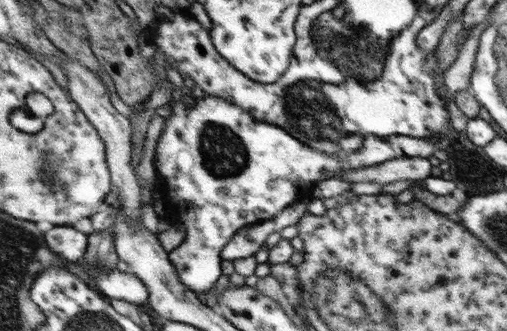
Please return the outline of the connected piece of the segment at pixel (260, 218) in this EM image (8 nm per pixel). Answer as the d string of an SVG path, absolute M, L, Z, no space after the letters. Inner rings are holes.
M195 94L193 106L187 106L180 99L171 103L172 115L167 118L167 127L161 135L155 161L157 171L162 173L163 197L169 203L168 214L181 221L187 229L183 242L170 253L171 262L179 273L181 282L193 292L207 292L219 281L221 273L221 252L240 231L241 227L256 225L272 220L299 200L309 197L313 187L323 179L335 177L335 173L348 169L359 169L377 165L400 157L429 157L437 149L443 149L441 142L411 136L379 137L373 133L365 138L364 146L349 157L336 157L305 145L300 138L293 137L286 129L266 121L259 121L240 105L233 105L224 97Z

